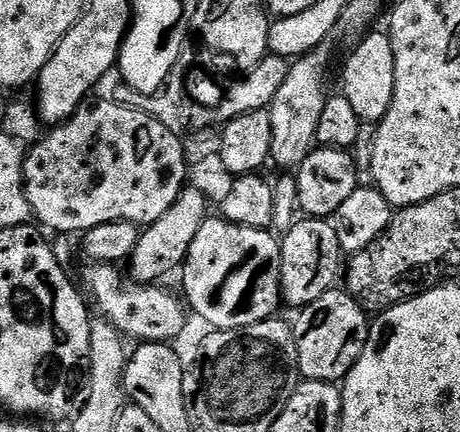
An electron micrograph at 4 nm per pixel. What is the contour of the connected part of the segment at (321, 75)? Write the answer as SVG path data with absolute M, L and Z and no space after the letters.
M330 44L318 45L312 53L290 62L285 83L273 95L273 103L269 107L273 119L273 145L271 147L270 164L276 165L279 171L291 171L303 162L311 150L316 148L317 123L321 120L321 111L325 111L325 103L329 96L327 90L327 72L331 69Z

